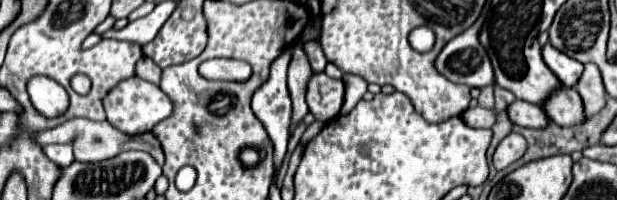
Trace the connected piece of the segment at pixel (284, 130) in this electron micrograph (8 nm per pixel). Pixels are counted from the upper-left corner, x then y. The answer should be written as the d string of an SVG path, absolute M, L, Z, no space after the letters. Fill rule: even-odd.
M287 47L282 55L272 62L270 79L252 97L252 111L262 121L274 143L276 169L286 155L286 145L290 139L292 101L286 87L286 71L291 58L292 48Z

